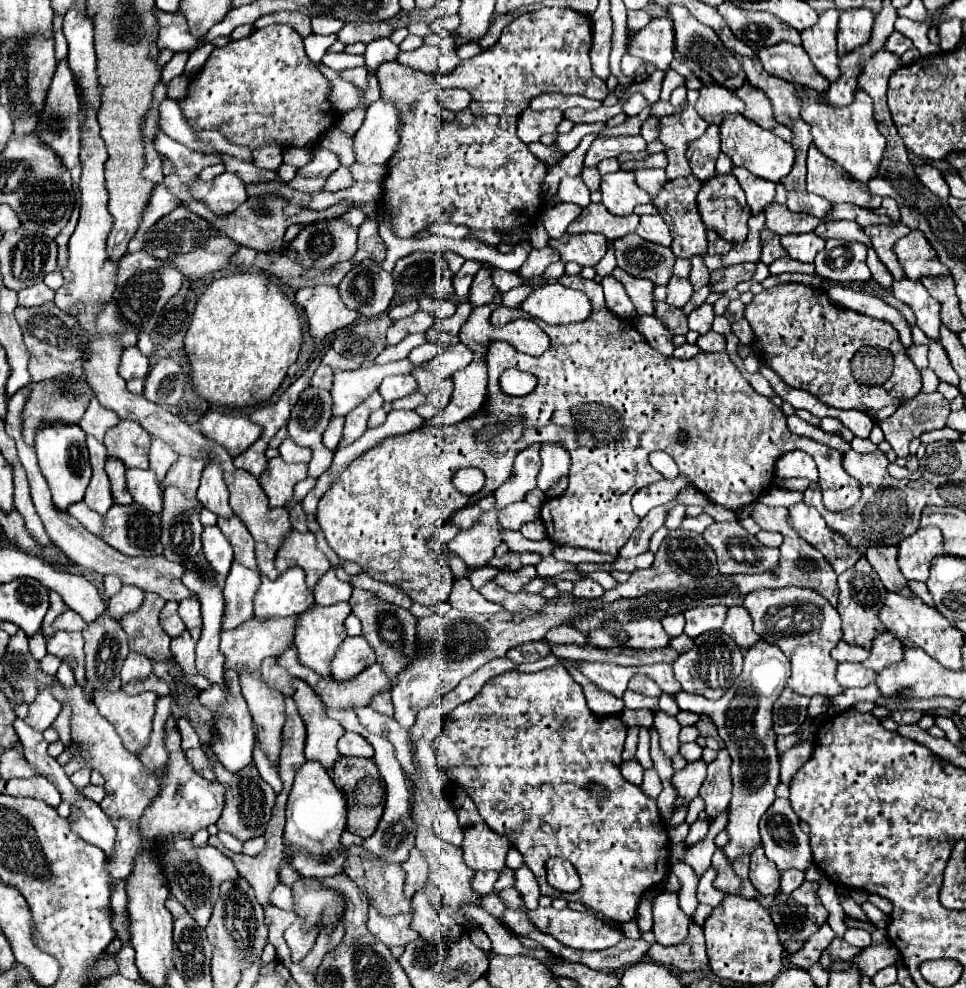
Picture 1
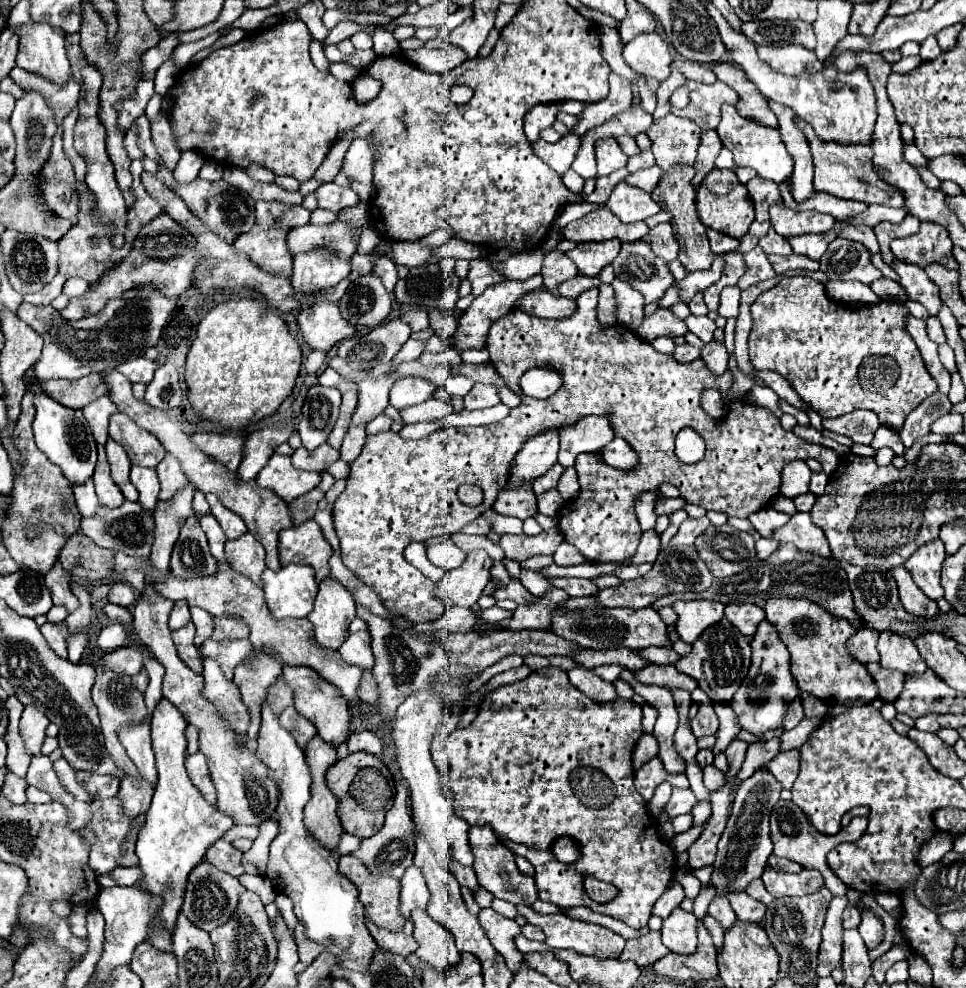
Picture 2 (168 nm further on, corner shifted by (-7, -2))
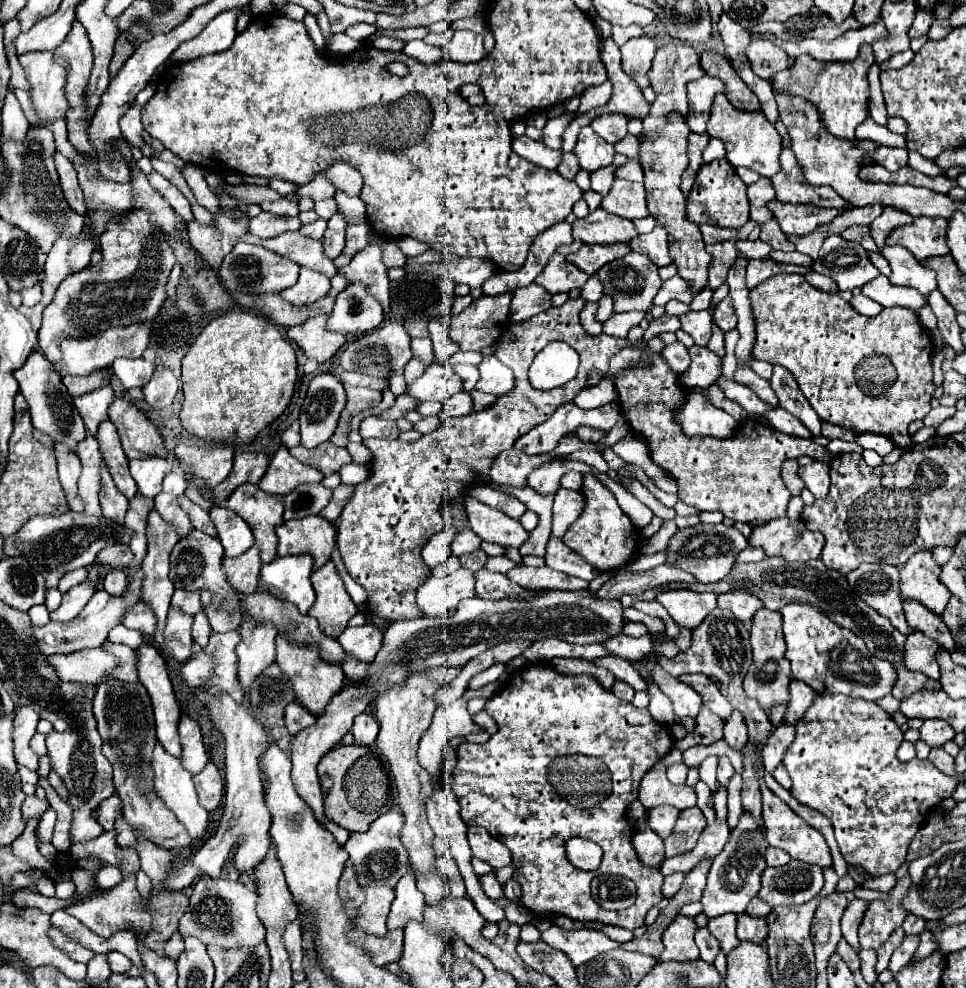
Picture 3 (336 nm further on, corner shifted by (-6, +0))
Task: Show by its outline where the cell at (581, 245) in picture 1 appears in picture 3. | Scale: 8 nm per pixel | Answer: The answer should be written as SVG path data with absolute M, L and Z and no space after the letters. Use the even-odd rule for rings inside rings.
M583 244L579 252L567 254L567 260L573 262L577 268L581 268L585 274L595 274L601 266L617 258L623 258L629 250L631 250L629 244L603 244L603 246Z

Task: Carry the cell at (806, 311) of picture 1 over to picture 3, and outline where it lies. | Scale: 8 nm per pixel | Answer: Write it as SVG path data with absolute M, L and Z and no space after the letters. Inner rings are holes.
M775 274L769 280L765 280L763 284L759 284L757 288L753 288L749 292L749 298L751 298L751 308L753 308L753 318L755 318L755 332L757 332L757 338L755 338L755 344L753 344L753 352L751 352L753 358L785 366L795 376L795 380L799 384L799 390L809 400L809 404L813 406L813 410L819 414L821 420L831 422L831 424L839 424L839 426L845 426L845 428L855 428L857 434L861 434L861 432L885 434L895 442L897 448L911 446L911 438L907 434L907 426L913 420L925 418L929 414L931 398L933 398L933 390L935 390L935 386L933 386L933 368L931 368L933 342L931 342L929 330L919 324L919 318L917 318L917 314L913 310L909 310L909 308L883 308L883 312L879 316L869 318L869 316L863 316L863 314L855 312L851 308L851 304L845 302L841 296L831 296L827 292L819 292L817 288L807 284L803 274Z

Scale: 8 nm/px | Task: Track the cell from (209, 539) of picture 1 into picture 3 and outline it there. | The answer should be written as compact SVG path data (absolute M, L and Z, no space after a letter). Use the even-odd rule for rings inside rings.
M181 496L181 498L179 498L179 504L181 504L181 508L189 514L191 524L193 524L197 530L201 530L201 532L205 532L205 534L209 534L209 536L217 536L215 524L211 522L211 518L209 518L209 512L207 512L207 510L203 510L203 508L201 508L201 506L197 506L195 502L187 500L185 496Z

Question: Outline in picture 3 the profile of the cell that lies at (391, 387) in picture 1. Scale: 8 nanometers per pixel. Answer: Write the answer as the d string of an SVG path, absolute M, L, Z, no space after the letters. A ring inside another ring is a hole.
M433 362L423 376L405 386L405 394L417 400L439 400L445 402L449 396L463 390L463 380L447 366Z

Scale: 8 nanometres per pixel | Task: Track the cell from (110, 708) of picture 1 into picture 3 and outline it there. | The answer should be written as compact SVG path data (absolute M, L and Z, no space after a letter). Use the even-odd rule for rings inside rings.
M155 746L155 750L153 750L151 768L153 768L153 784L155 784L157 796L159 796L159 798L165 802L165 806L177 816L177 820L187 828L189 836L193 836L193 838L201 836L201 834L205 832L205 828L207 828L209 814L207 814L207 810L199 804L199 798L197 798L197 792L195 792L195 786L193 786L193 780L191 780L191 772L183 768L183 764L181 764L179 758L167 756L161 746Z

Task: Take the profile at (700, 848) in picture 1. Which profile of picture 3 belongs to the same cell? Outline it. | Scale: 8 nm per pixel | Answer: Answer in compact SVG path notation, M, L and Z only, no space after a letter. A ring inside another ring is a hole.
M697 928L697 932L695 932L695 942L697 942L699 950L701 950L701 958L703 958L705 962L713 964L717 952L719 952L719 942L715 940L715 936L711 936L709 928Z

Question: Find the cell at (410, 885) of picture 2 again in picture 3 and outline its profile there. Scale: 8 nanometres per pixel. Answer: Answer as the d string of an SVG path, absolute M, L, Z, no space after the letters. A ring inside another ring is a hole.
M405 874L395 886L395 900L391 904L387 920L389 930L405 926L407 920L423 920L423 908L425 908L425 896L421 890L417 890L415 876Z

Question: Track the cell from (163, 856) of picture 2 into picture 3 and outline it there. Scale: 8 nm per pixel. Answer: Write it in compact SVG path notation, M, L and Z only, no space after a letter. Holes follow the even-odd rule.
M143 644L137 650L137 664L139 664L139 680L147 688L149 696L151 696L151 702L153 702L157 740L161 742L161 746L165 748L167 754L171 754L175 758L181 758L181 742L179 742L179 734L177 734L177 724L179 724L179 718L181 718L181 708L179 708L179 702L175 700L173 684L171 684L169 672L167 672L167 662L163 660L163 656L159 656L159 650L155 646Z

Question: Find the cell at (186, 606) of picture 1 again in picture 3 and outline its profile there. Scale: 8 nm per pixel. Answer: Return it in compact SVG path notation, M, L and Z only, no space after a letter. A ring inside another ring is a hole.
M199 612L195 614L195 622L193 622L193 640L199 644L199 646L207 646L207 640L209 640L209 634L211 634L211 626L209 626L209 620L207 620L207 614L205 612Z

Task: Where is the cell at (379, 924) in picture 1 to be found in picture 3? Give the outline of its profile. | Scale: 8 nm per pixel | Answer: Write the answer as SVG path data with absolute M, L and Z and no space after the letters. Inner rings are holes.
M353 928L353 930L349 932L349 936L351 936L357 944L363 944L363 948L367 948L367 950L373 954L373 960L375 960L375 964L379 964L379 966L397 962L397 960L401 958L401 954L403 954L403 928L391 930L391 932L387 932L387 936L383 936L383 938L377 938L377 936L365 934L363 930Z

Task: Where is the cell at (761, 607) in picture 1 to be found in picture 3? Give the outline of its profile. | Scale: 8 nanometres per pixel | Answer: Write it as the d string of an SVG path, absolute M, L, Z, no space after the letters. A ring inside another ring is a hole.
M791 602L779 612L783 616L783 634L787 642L785 658L791 662L791 678L809 684L817 694L845 694L849 698L879 700L891 692L895 670L887 660L879 660L867 652L863 638L855 632L839 628L809 604Z

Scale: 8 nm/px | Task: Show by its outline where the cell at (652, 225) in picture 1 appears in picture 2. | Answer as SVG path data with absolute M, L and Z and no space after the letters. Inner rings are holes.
M658 224L658 226L654 226L646 234L644 240L652 246L652 252L658 258L664 258L666 262L672 262L672 260L678 258L678 240L676 240L670 224Z

